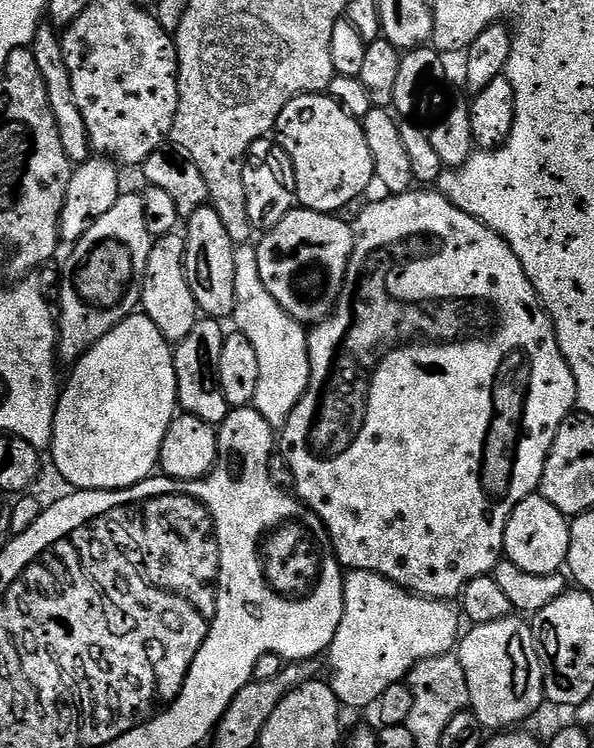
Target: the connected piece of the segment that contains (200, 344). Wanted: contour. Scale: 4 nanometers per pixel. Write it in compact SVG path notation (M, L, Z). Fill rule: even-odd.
M216 318L197 319L194 330L186 334L186 338L178 341L174 348L174 370L176 371L176 398L179 407L187 415L202 418L202 422L219 426L228 416L230 405L226 402L226 394L222 394L222 382L218 378L218 361L222 359L222 346L226 335L225 329L220 329L221 321Z

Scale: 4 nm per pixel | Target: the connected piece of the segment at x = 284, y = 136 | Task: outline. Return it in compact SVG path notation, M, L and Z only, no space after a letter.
M313 94L310 96L299 96L298 98L294 98L286 106L286 110L282 110L282 114L278 118L278 122L276 123L276 126L274 129L274 136L275 136L275 139L278 141L278 144L279 144L278 139L280 139L280 144L282 147L284 147L284 152L286 155L288 155L289 162L292 163L292 172L294 175L296 175L296 180L294 179L294 191L296 193L296 199L298 201L299 207L308 208L312 212L326 212L329 214L336 214L341 211L339 208L344 208L347 206L347 204L354 203L355 200L358 199L359 196L362 195L363 192L366 191L368 187L370 187L370 186L373 187L373 184L374 184L374 162L370 158L370 146L366 146L366 134L364 133L364 125L363 125L363 123L361 123L361 121L359 119L357 119L357 117L351 116L350 114L346 114L346 110L342 110L342 106L338 106L338 102L334 102L332 100L331 96L329 96L327 94Z

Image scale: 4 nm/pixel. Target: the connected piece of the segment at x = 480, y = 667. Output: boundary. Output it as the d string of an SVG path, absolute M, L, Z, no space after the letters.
M513 614L498 622L471 625L458 641L458 657L469 687L470 711L485 730L515 729L545 703L544 667L527 619Z

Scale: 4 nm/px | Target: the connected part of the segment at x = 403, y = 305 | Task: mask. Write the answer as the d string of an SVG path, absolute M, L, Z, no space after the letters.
M413 190L403 192L397 196L391 194L383 197L385 200L376 200L360 216L360 228L358 224L358 235L356 244L352 248L352 257L348 263L348 276L344 280L344 288L340 292L340 298L336 301L336 310L326 319L321 320L307 333L309 350L309 384L308 389L301 396L301 400L294 406L289 420L285 422L282 431L278 436L278 452L284 455L284 460L288 463L288 468L292 471L292 480L296 483L294 492L299 499L303 500L304 505L314 514L318 514L320 521L328 528L328 536L332 540L332 545L336 551L336 556L345 569L355 570L357 572L373 572L379 576L385 576L387 580L393 580L400 584L409 592L414 592L418 596L428 596L432 600L452 600L459 597L474 578L487 576L495 573L496 564L504 556L504 531L506 522L510 514L515 510L516 504L522 502L525 498L533 495L540 487L542 470L546 466L548 452L552 449L554 438L562 426L562 422L568 416L573 415L576 403L576 383L574 374L558 346L556 331L552 325L552 319L548 317L548 311L545 310L536 295L536 288L526 278L522 270L522 262L510 250L510 246L498 235L492 228L486 227L482 222L478 222L470 214L458 210L445 196L440 195L436 190Z

